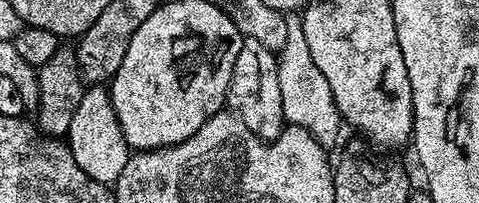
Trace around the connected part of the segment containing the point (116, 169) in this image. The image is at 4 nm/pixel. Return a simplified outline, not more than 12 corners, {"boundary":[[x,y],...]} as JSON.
{"boundary":[[107,87],[84,91],[66,143],[94,182],[115,185],[130,149]]}

